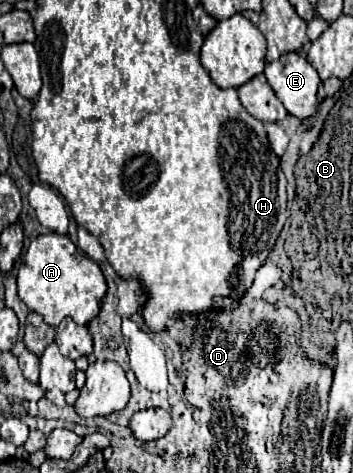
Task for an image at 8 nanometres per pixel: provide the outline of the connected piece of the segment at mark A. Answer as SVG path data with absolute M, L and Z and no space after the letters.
M49 232L31 240L17 272L17 288L19 298L31 312L41 314L47 324L57 326L67 316L77 324L89 324L91 318L95 318L99 312L107 284L101 268L79 248L75 248L69 236Z

